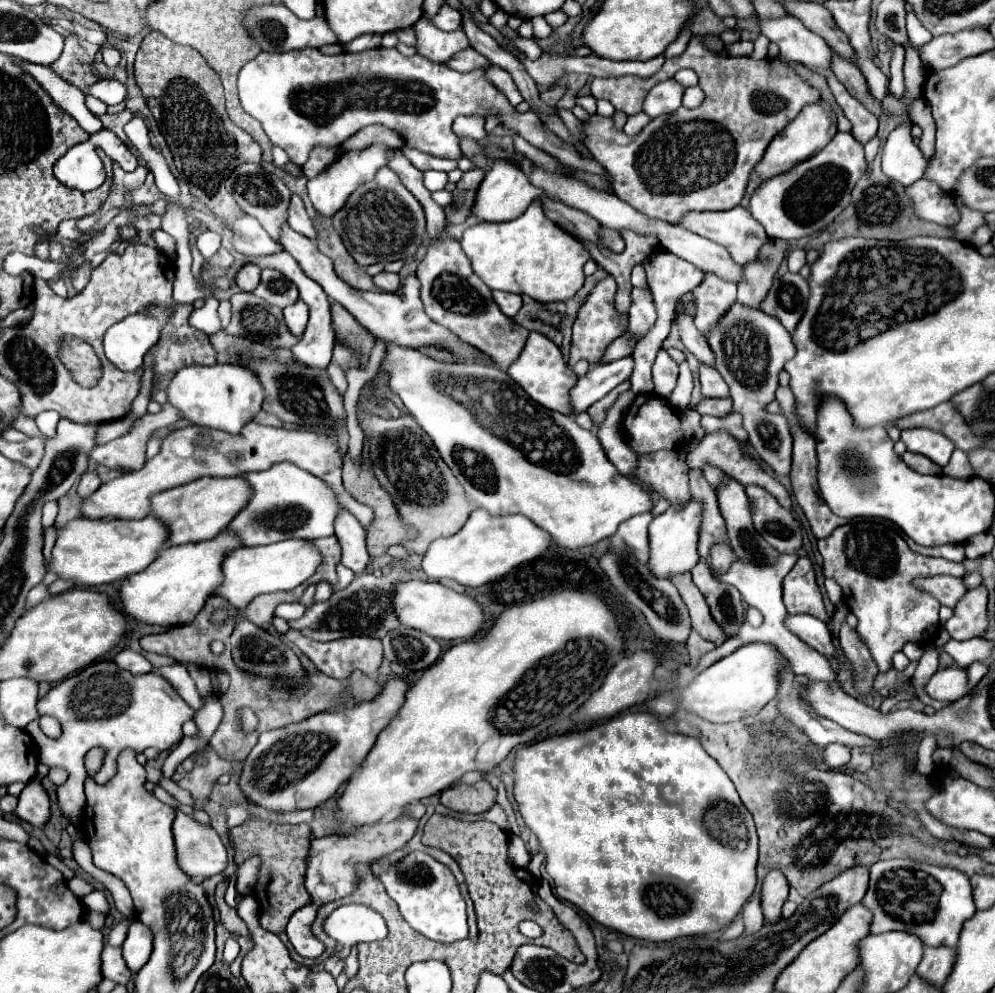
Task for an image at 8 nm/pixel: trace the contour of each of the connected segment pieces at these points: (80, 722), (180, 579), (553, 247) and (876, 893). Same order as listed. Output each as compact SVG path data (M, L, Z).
M113 660L93 662L85 670L65 678L37 702L37 710L39 716L49 714L57 718L63 728L63 734L55 740L41 732L39 720L29 722L25 730L39 746L41 764L63 766L69 772L67 782L57 788L57 806L61 810L61 816L71 824L77 824L77 818L85 808L83 778L87 776L87 772L83 768L83 756L89 748L105 748L105 762L95 774L95 782L107 784L115 776L117 756L125 748L131 748L137 754L151 746L157 750L171 750L183 738L181 724L185 720L191 720L195 714L193 708L157 672L131 674L127 670L121 670Z
M223 530L217 538L199 544L169 546L159 550L157 558L141 572L121 580L119 600L121 612L143 624L157 626L179 626L189 624L203 608L205 598L213 594L221 578L221 562L227 550L239 548L233 536Z
M533 200L515 220L467 228L461 238L461 248L473 264L473 272L491 290L527 294L539 302L571 298L583 286L583 264L591 258L587 248L583 248L575 236L553 224L543 214L541 200Z
M881 860L871 866L871 880L861 904L871 910L871 934L903 930L915 934L923 946L955 948L961 926L975 914L971 884L963 872L915 860Z

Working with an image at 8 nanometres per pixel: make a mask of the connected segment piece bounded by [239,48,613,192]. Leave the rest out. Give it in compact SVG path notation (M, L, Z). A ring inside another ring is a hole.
M301 48L301 50L289 50L289 52L261 52L255 56L245 68L239 72L239 98L241 106L245 112L249 112L253 118L257 118L269 136L269 140L277 146L281 146L289 160L303 166L307 160L307 154L313 146L339 146L343 140L353 136L357 130L369 126L369 124L381 124L387 126L395 132L399 132L405 138L405 144L409 148L427 152L431 156L439 158L451 158L459 160L461 150L459 150L459 138L451 130L451 124L457 116L469 116L469 114L479 114L479 116L489 116L499 114L501 124L515 130L515 134L523 136L529 144L535 148L547 152L549 156L557 158L561 164L565 164L569 170L577 172L589 172L589 174L599 174L607 180L609 192L613 192L611 186L611 176L607 170L595 160L595 158L585 158L573 144L559 140L557 134L547 130L539 116L535 112L525 112L517 114L513 106L507 102L503 92L495 88L493 82L487 80L485 68L475 68L471 72L457 72L447 68L445 64L431 62L425 56L403 56L395 48L371 48L363 50L357 54L351 52L341 52L333 56L321 54L317 48Z

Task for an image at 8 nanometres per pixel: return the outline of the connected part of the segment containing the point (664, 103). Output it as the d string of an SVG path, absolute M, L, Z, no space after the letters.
M665 80L655 84L645 102L643 102L643 112L649 114L651 118L657 118L661 114L673 114L681 106L685 86L681 86L677 80Z

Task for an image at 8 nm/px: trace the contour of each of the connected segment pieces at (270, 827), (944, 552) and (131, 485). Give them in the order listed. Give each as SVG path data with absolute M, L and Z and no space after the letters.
M251 820L247 824L235 826L229 830L229 838L233 840L233 850L235 850L235 862L243 862L247 856L251 854L259 854L261 856L261 872L259 872L259 880L257 886L253 890L253 894L259 898L259 904L263 904L261 908L261 926L273 934L277 934L283 944L287 946L287 950L291 950L291 958L303 966L315 966L321 964L321 956L315 960L309 958L301 958L289 944L287 934L285 934L285 926L291 918L291 914L303 906L307 906L307 890L303 886L303 876L305 876L305 858L309 852L309 842L311 842L311 828L307 824L267 824L267 822L259 822L259 820Z
M905 536L905 542L909 544L909 548L913 552L919 552L925 556L941 556L941 558L947 558L951 562L963 562L965 560L965 550L961 544L943 544L943 546L935 546L935 548L925 548L925 546L915 544L909 536Z
M249 422L243 426L241 434L229 434L223 430L207 428L207 426L187 426L181 430L171 432L155 458L147 460L145 466L137 472L127 472L107 484L101 484L91 496L81 500L81 514L85 518L125 518L125 520L137 520L145 518L149 514L149 496L157 494L161 490L181 486L193 480L199 480L203 476L215 476L215 478L227 478L227 476L239 476L251 470L267 470L273 464L279 462L293 462L299 468L305 468L307 472L315 474L323 482L329 484L329 488L335 492L335 496L341 500L341 504L363 524L367 526L373 520L371 508L359 504L353 500L341 482L341 454L335 438L329 438L325 434L311 432L307 428L271 428L261 426L255 422Z

